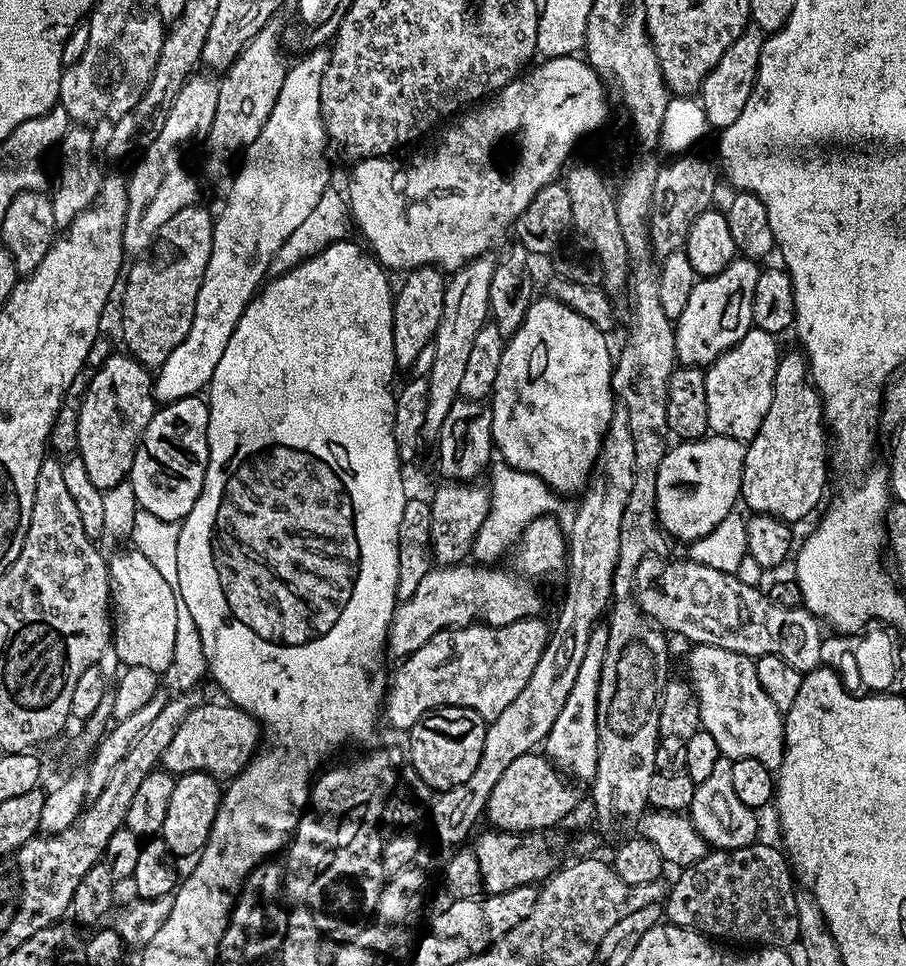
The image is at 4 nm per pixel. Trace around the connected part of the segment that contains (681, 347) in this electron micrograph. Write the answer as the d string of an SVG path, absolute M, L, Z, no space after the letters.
M731 260L716 276L697 279L686 310L674 321L676 329L676 358L689 368L707 369L724 352L729 352L752 329L754 310L754 285L762 268L755 260Z

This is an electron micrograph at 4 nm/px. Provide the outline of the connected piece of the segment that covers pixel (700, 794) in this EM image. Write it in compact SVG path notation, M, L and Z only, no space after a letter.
M720 756L714 770L706 782L696 785L694 802L690 809L690 819L705 844L716 850L729 852L757 843L760 824L756 821L757 813L751 808L742 806L738 793L734 791L734 770L732 761Z

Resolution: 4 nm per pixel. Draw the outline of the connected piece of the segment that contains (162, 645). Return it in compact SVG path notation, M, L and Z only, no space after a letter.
M129 550L107 557L108 590L114 605L114 635L111 651L125 669L146 667L164 674L172 667L174 638L178 623L178 593L146 558L146 554Z

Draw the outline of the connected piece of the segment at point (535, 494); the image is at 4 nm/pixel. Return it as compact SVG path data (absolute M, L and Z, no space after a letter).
M496 462L491 465L490 477L490 510L486 516L486 522L482 522L482 530L472 543L470 553L471 559L476 562L500 562L504 555L511 553L519 545L520 536L528 526L543 516L561 515L564 504L559 495L549 488L542 478L538 478L529 472L518 470L514 466L503 462Z

